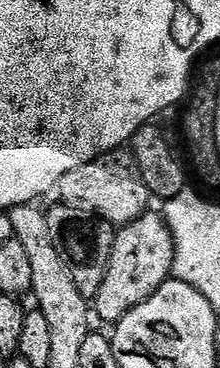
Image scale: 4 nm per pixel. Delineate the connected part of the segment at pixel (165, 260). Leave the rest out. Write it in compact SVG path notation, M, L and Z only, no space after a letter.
M147 212L139 218L121 227L115 233L112 260L108 260L108 276L104 276L104 284L100 284L100 292L92 300L92 310L109 324L117 324L121 318L128 316L132 308L144 304L144 300L156 293L166 282L171 281L174 272L174 237L165 217L161 213Z

